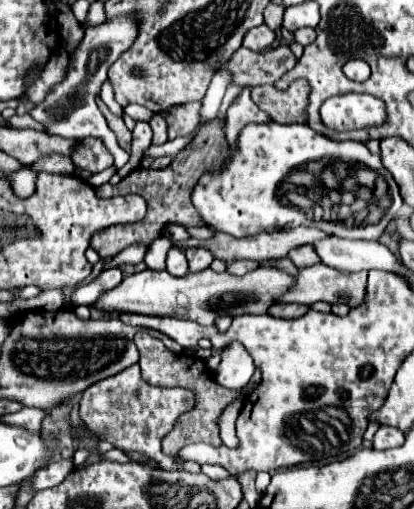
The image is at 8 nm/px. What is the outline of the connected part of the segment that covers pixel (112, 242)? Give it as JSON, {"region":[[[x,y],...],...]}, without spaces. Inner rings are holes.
{"region":[[[212,120],[212,122],[204,124],[204,126],[200,126],[198,132],[196,132],[194,142],[190,146],[186,146],[184,150],[180,150],[176,154],[176,158],[172,160],[172,164],[168,168],[164,168],[164,170],[136,168],[118,186],[112,186],[112,184],[98,186],[94,190],[98,198],[112,198],[116,194],[122,194],[124,188],[126,188],[128,194],[142,196],[146,200],[146,204],[148,204],[148,212],[146,212],[144,220],[140,220],[138,224],[116,224],[112,228],[96,232],[90,238],[90,248],[94,248],[100,254],[100,258],[114,258],[118,252],[122,252],[130,244],[136,244],[136,242],[150,244],[154,238],[160,236],[160,230],[166,224],[202,226],[202,220],[200,220],[196,208],[190,202],[190,192],[192,192],[194,184],[198,182],[198,178],[202,176],[204,170],[216,170],[216,168],[220,168],[222,158],[224,158],[224,148],[226,148],[226,138],[224,138],[222,128],[224,128],[224,124],[218,122],[218,120]],[[126,180],[128,180],[128,186],[124,186]]]}

